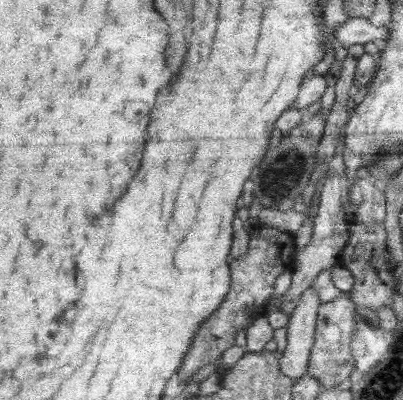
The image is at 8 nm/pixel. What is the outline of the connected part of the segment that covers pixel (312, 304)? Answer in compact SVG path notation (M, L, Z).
M311 287L292 313L288 328L288 346L284 351L281 368L295 382L309 372L322 304L319 291Z

